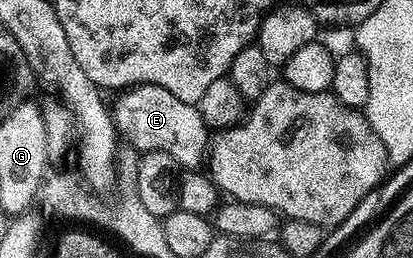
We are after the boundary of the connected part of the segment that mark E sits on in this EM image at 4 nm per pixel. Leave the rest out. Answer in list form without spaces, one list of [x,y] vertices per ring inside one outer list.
[[[132,86],[120,93],[119,98],[113,102],[113,117],[118,137],[123,138],[131,146],[136,146],[136,151],[146,152],[149,150],[160,150],[169,152],[173,160],[183,168],[199,168],[204,165],[205,155],[209,150],[209,129],[203,122],[198,105],[177,100],[173,92],[165,92],[160,86]]]

